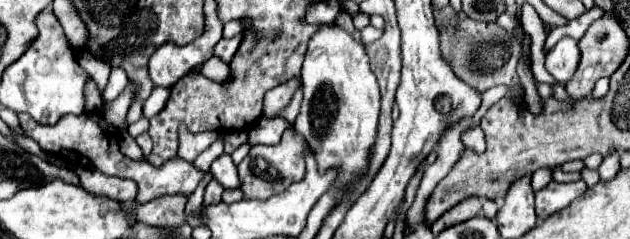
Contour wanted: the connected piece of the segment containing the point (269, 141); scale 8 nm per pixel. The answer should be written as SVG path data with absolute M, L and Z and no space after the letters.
M261 117L259 123L255 123L255 127L249 129L249 141L253 141L253 145L275 145L281 141L285 129L289 127L289 123L285 119L265 119Z

